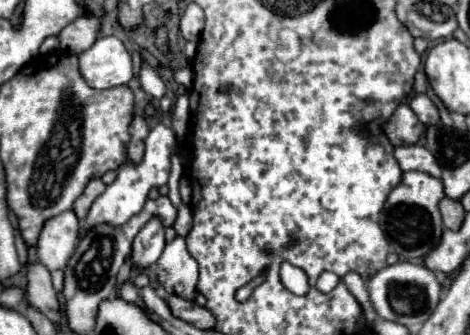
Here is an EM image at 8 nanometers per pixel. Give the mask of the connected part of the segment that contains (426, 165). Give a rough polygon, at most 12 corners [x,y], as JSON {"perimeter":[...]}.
{"perimeter":[[422,144],[398,146],[394,158],[404,172],[440,176],[440,166]]}

